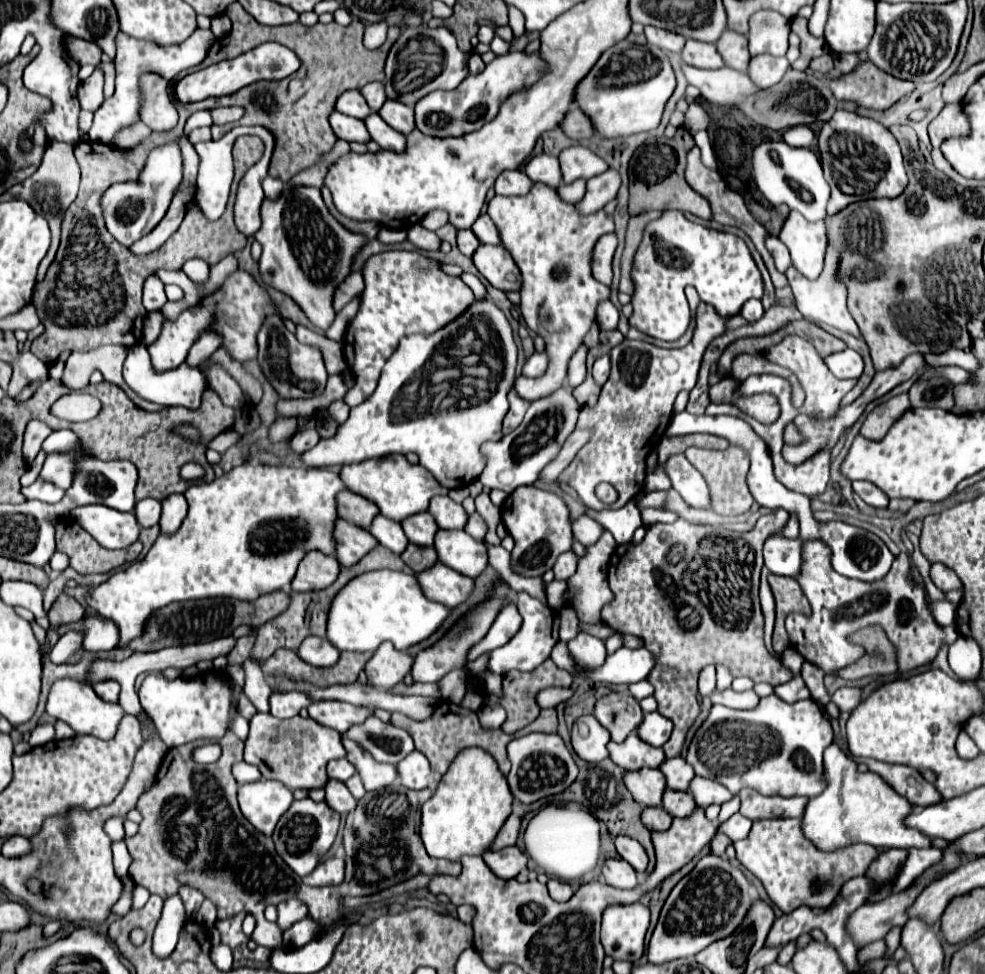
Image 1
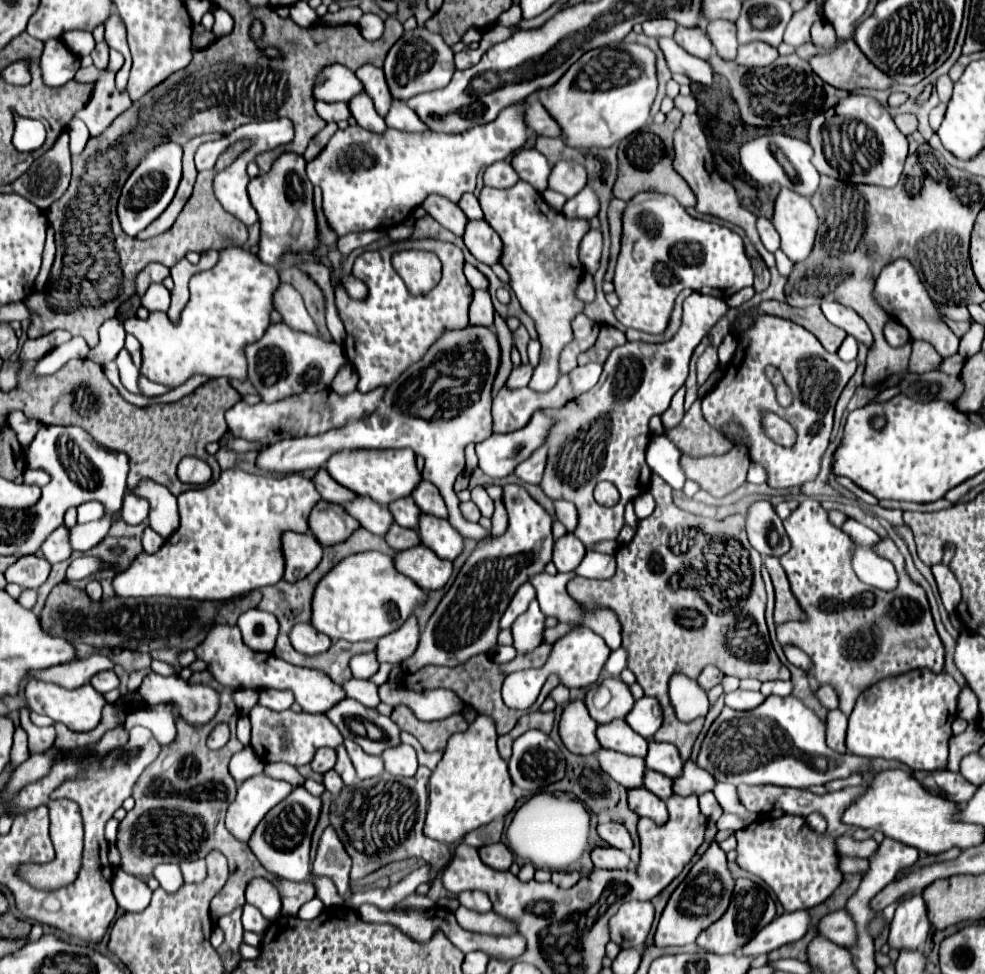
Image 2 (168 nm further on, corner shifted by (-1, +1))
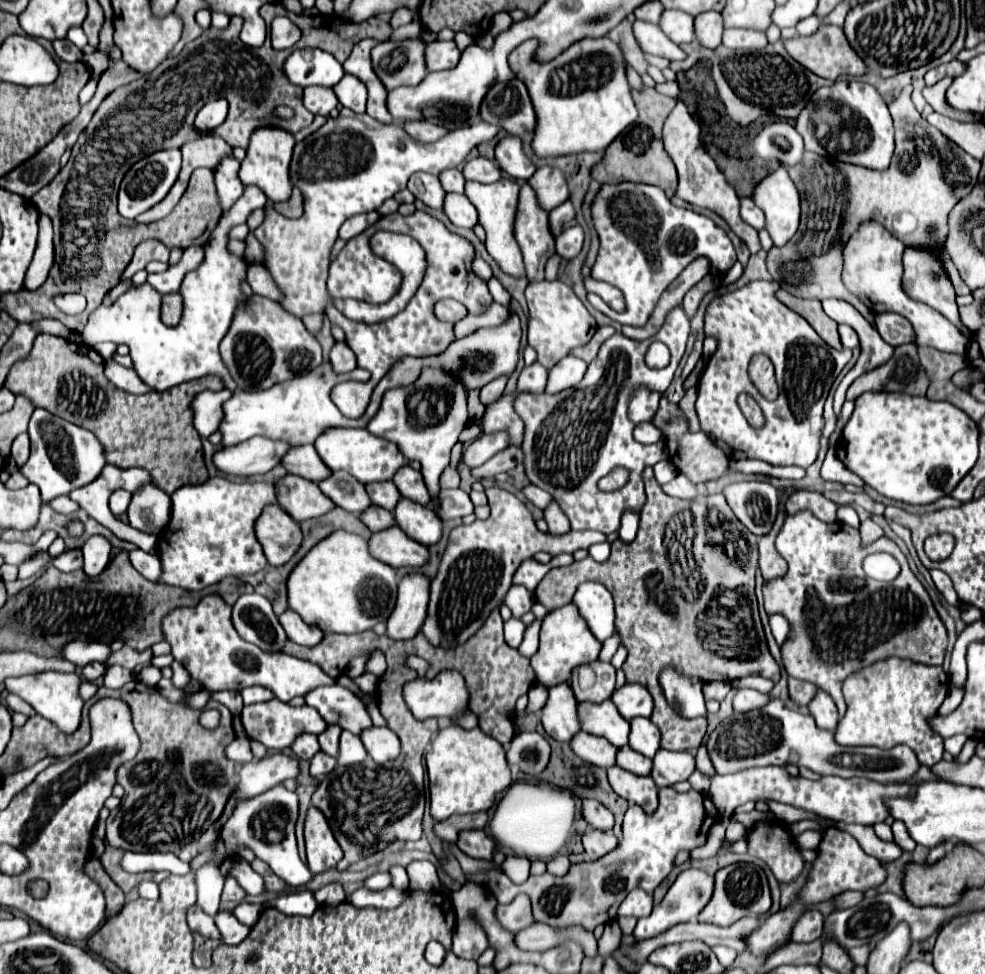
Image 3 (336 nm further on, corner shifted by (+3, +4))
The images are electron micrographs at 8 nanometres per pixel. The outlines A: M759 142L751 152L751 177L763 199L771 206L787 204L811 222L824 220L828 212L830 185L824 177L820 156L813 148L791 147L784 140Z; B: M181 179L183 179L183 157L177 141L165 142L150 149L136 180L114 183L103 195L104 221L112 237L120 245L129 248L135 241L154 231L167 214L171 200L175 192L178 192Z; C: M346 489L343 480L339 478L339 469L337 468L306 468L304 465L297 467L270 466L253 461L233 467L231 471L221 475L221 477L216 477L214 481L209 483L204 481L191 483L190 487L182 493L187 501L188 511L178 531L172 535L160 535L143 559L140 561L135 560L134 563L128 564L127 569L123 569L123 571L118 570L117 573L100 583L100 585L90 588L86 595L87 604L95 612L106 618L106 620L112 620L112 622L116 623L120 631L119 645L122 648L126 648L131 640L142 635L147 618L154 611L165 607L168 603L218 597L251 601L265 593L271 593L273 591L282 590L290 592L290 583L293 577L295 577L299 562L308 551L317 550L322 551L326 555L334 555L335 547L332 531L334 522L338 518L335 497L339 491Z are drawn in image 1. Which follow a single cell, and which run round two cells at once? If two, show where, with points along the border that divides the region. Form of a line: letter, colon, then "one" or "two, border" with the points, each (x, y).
A: one
B: one
C: one

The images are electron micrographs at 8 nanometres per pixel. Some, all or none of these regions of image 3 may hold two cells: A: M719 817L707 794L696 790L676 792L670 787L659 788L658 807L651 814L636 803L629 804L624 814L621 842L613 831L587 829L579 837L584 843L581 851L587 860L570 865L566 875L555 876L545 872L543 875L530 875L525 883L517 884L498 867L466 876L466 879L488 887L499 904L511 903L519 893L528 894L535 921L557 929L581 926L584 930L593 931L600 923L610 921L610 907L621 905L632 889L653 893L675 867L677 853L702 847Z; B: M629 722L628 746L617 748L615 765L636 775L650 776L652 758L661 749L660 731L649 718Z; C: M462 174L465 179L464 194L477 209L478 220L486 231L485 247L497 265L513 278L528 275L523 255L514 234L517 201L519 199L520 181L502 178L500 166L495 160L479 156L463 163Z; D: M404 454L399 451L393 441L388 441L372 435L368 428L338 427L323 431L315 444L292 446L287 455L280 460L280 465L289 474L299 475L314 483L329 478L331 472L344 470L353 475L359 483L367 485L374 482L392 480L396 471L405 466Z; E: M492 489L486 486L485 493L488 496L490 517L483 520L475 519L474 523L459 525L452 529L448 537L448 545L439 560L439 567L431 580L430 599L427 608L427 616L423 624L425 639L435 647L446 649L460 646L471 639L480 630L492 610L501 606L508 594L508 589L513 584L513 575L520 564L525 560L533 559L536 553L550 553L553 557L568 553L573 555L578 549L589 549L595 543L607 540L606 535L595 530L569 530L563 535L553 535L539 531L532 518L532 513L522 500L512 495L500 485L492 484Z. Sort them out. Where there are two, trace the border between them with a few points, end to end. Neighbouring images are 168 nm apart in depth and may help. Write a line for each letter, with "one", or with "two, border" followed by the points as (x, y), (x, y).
A: two, border (618, 842), (613, 849), (602, 856), (593, 860), (587, 860)
B: two, border (628, 746), (646, 755), (651, 760)
C: two, border (501, 178), (497, 178), (491, 183), (479, 182), (473, 179), (465, 180)
D: two, border (314, 444), (313, 446), (317, 454), (331, 471)
E: one

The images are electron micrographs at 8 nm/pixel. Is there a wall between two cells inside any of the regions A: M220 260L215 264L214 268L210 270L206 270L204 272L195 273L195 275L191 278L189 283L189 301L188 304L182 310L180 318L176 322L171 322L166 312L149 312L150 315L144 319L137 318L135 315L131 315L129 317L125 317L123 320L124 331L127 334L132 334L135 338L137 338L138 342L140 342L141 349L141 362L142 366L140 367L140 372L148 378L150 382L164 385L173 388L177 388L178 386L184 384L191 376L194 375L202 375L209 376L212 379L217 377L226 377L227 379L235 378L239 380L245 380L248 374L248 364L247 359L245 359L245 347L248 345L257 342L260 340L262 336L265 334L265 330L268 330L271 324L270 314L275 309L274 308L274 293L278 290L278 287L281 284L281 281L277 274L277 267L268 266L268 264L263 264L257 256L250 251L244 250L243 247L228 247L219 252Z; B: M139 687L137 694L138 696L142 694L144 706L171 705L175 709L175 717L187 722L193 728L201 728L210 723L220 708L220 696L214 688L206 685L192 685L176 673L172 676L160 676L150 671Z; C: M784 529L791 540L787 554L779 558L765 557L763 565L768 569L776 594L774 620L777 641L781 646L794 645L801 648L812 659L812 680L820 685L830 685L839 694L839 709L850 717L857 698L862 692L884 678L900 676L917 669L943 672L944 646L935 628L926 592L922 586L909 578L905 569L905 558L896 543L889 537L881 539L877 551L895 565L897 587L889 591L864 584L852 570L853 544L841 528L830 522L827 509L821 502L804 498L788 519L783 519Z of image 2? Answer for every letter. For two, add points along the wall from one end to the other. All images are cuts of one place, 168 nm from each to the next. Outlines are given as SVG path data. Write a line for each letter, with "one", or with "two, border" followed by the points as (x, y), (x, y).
A: one
B: one
C: two, border (779, 559), (791, 592), (806, 618), (803, 621), (788, 620), (776, 625)

